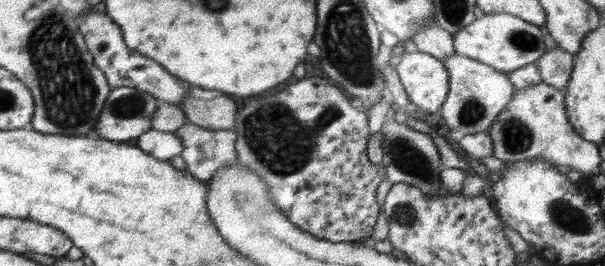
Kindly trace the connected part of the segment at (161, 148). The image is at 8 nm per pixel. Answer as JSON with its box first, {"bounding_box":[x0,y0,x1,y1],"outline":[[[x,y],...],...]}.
{"bounding_box":[136,128,182,160],"outline":[[[151,128],[137,138],[136,145],[144,152],[150,153],[154,158],[169,160],[180,154],[182,139],[174,133]]]}

